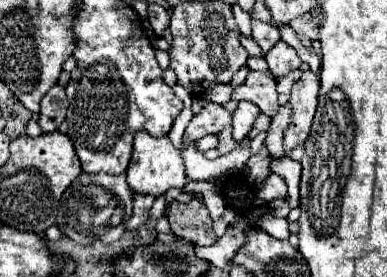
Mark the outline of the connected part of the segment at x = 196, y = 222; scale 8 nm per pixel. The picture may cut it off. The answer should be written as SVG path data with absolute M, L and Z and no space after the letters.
M194 200L188 204L172 202L168 210L168 222L178 238L186 238L188 242L200 246L210 246L218 240L216 234L206 234L206 218L210 218L210 214L208 210L202 210L202 206L194 206Z

